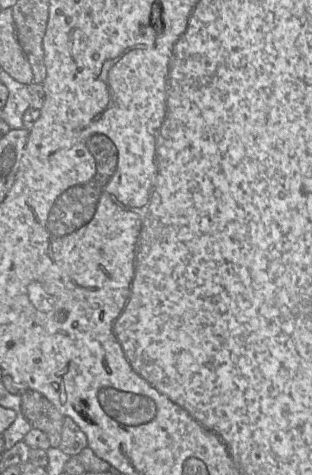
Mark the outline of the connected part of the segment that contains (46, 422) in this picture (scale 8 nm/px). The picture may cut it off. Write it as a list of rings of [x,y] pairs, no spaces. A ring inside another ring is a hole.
[[[28,388],[21,395],[21,412],[33,428],[47,434],[52,447],[60,446],[64,416],[47,397]]]

